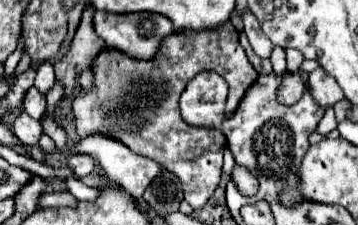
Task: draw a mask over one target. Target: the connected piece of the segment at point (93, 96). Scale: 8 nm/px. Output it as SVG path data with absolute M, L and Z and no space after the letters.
M226 23L222 29L216 29L216 31L172 33L162 39L158 55L154 55L154 59L148 59L148 61L134 59L118 49L104 49L92 61L94 87L90 91L82 89L80 95L76 95L72 101L72 113L76 117L76 133L80 137L88 137L94 133L114 137L116 141L122 141L130 151L158 161L162 167L166 167L180 179L182 189L184 189L184 199L194 209L202 209L206 205L206 201L212 197L212 193L216 191L220 177L222 177L222 163L224 163L222 151L226 147L226 135L220 129L192 127L180 117L178 99L180 99L186 83L192 77L196 77L200 71L216 71L230 85L230 95L228 95L226 109L224 109L226 117L234 115L246 89L250 89L250 85L258 79L258 73L252 69L244 49L238 41L238 31L234 29L232 23Z

